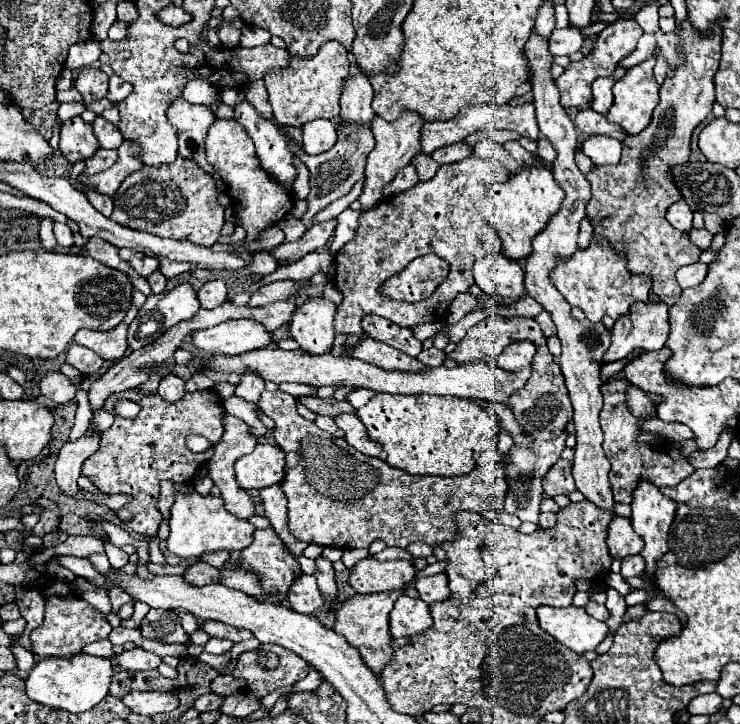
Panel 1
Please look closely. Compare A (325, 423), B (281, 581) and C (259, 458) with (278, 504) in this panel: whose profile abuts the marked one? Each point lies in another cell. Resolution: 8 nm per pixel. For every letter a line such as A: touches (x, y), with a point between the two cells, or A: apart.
A: apart
B: touches (281, 539)
C: touches (270, 484)

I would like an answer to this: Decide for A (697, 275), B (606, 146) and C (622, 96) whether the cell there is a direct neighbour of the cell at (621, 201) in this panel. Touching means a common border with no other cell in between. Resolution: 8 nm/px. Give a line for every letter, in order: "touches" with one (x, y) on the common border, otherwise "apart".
A: touches (677, 271)
B: touches (608, 164)
C: touches (651, 117)

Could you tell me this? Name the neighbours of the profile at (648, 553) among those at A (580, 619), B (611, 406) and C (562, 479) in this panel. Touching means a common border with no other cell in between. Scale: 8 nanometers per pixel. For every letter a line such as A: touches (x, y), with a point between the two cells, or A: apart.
A: apart
B: touches (639, 483)
C: apart

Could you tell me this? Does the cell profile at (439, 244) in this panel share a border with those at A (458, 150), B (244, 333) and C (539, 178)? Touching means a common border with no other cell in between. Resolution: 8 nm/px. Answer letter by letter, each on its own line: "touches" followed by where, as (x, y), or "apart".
A: touches (456, 161)
B: apart
C: touches (496, 233)

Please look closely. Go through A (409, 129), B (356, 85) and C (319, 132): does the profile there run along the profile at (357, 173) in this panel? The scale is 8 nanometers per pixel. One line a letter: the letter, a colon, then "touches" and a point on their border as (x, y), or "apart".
A: touches (369, 153)
B: touches (354, 124)
C: touches (330, 148)

